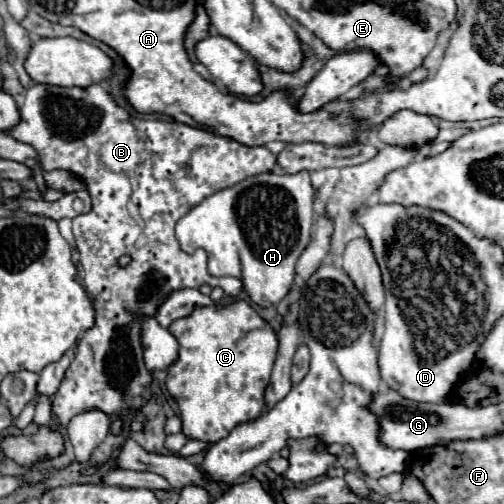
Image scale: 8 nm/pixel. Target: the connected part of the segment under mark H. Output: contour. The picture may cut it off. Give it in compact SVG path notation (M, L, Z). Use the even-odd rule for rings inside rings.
M272 171L244 179L194 205L178 223L176 237L186 253L204 249L213 276L238 277L260 307L276 305L294 283L294 265L310 243L314 223L314 189L310 173L276 175Z

